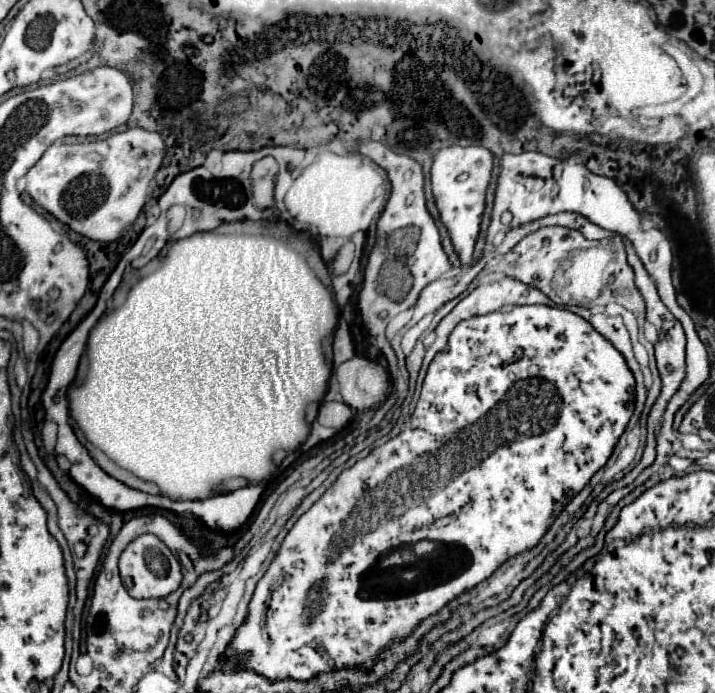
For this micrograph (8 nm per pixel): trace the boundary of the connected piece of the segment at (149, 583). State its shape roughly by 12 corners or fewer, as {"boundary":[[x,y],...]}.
{"boundary":[[155,535],[133,539],[119,557],[135,599],[165,597],[181,565]]}

